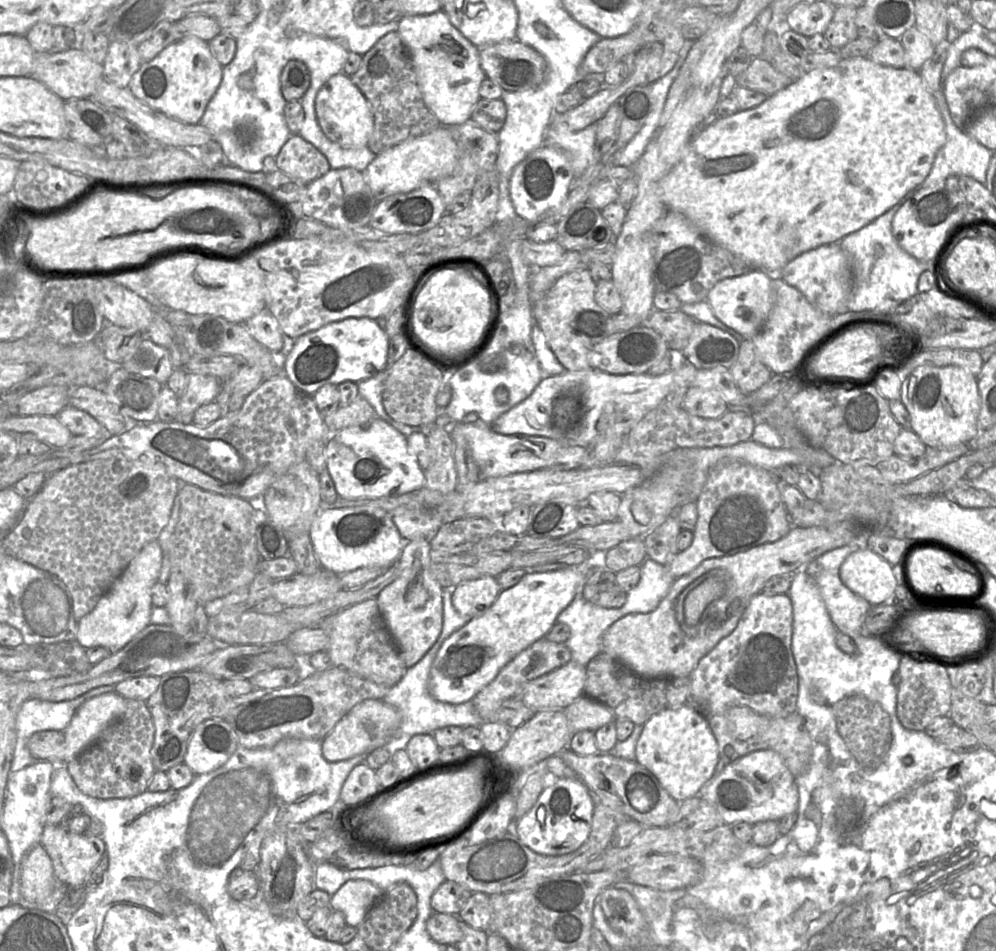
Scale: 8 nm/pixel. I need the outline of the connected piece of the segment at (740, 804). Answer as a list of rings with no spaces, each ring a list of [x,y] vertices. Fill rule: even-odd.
[[[771,749],[759,750],[728,763],[719,775],[706,783],[699,797],[711,803],[720,813],[724,824],[779,821],[798,810],[799,793],[796,778],[781,756]]]

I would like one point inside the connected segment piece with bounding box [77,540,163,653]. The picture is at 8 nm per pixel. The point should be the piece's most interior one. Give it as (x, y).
(125, 609)

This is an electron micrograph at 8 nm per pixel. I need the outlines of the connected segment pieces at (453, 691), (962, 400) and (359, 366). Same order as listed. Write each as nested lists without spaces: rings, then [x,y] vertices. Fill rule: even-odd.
[[[584,562],[550,572],[527,572],[513,587],[500,592],[492,606],[454,632],[441,646],[431,666],[428,679],[430,695],[439,702],[461,704],[475,696],[518,654],[544,638],[557,623],[558,615],[572,602],[584,576]]]
[[[923,365],[912,371],[903,381],[901,399],[910,415],[910,429],[921,441],[932,448],[952,448],[968,443],[979,433],[978,415],[980,411],[980,395],[976,376],[958,366],[937,367]]]
[[[350,317],[332,322],[294,340],[285,358],[283,374],[302,392],[312,396],[325,384],[358,383],[387,368],[389,337],[371,318]]]

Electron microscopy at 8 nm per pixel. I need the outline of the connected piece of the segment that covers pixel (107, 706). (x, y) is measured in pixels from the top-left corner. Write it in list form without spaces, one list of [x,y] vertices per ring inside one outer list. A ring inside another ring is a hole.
[[[116,691],[101,694],[84,702],[64,730],[64,763],[72,760],[93,743],[126,710],[126,699]]]

